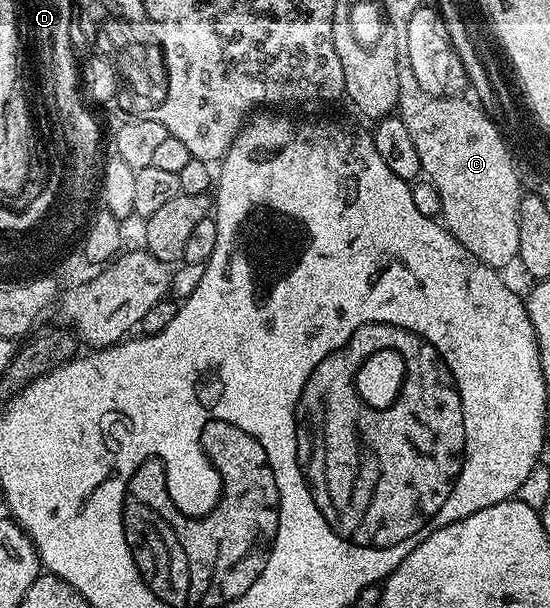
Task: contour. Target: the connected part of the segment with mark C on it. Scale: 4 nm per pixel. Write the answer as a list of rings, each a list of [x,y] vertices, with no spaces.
[[[413,71],[400,73],[400,95],[397,114],[405,121],[413,145],[417,145],[417,157],[421,157],[422,174],[439,194],[441,222],[451,232],[458,243],[473,257],[485,265],[504,269],[519,258],[519,201],[521,198],[521,176],[512,174],[511,163],[503,155],[503,143],[495,139],[491,123],[487,123],[475,108],[465,103],[447,102],[443,99],[427,99]]]

